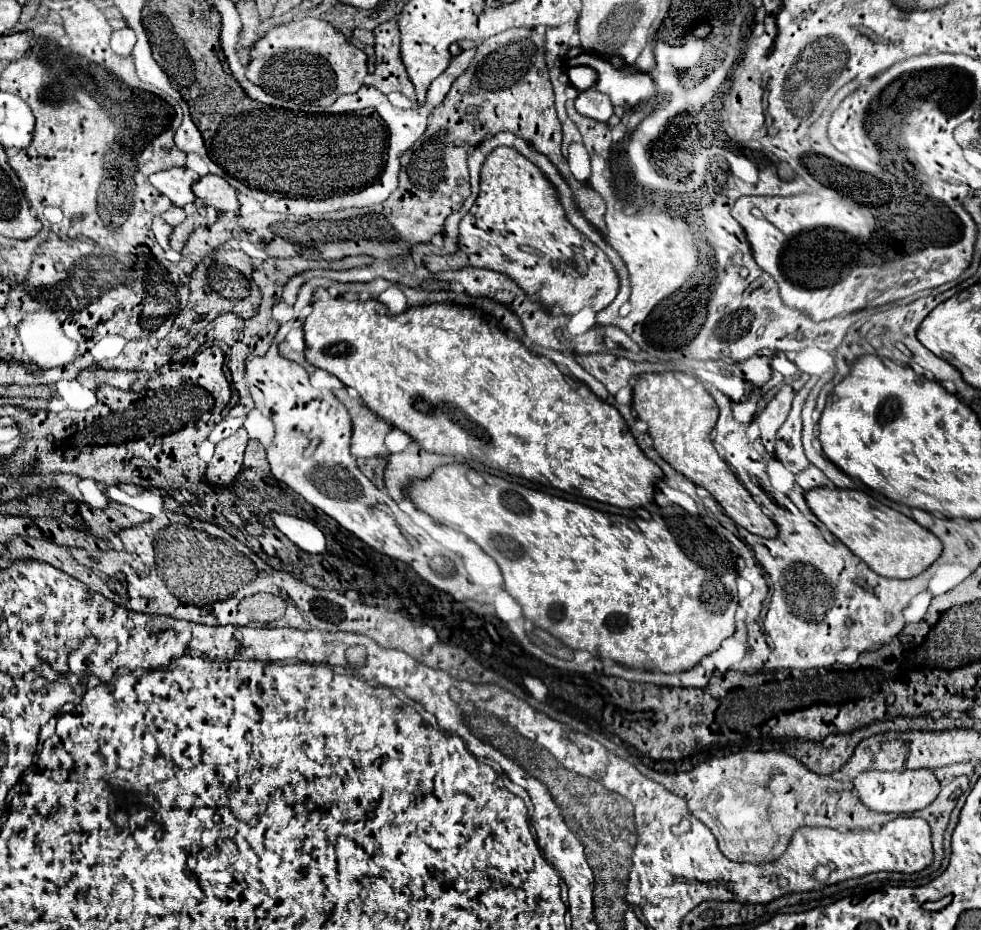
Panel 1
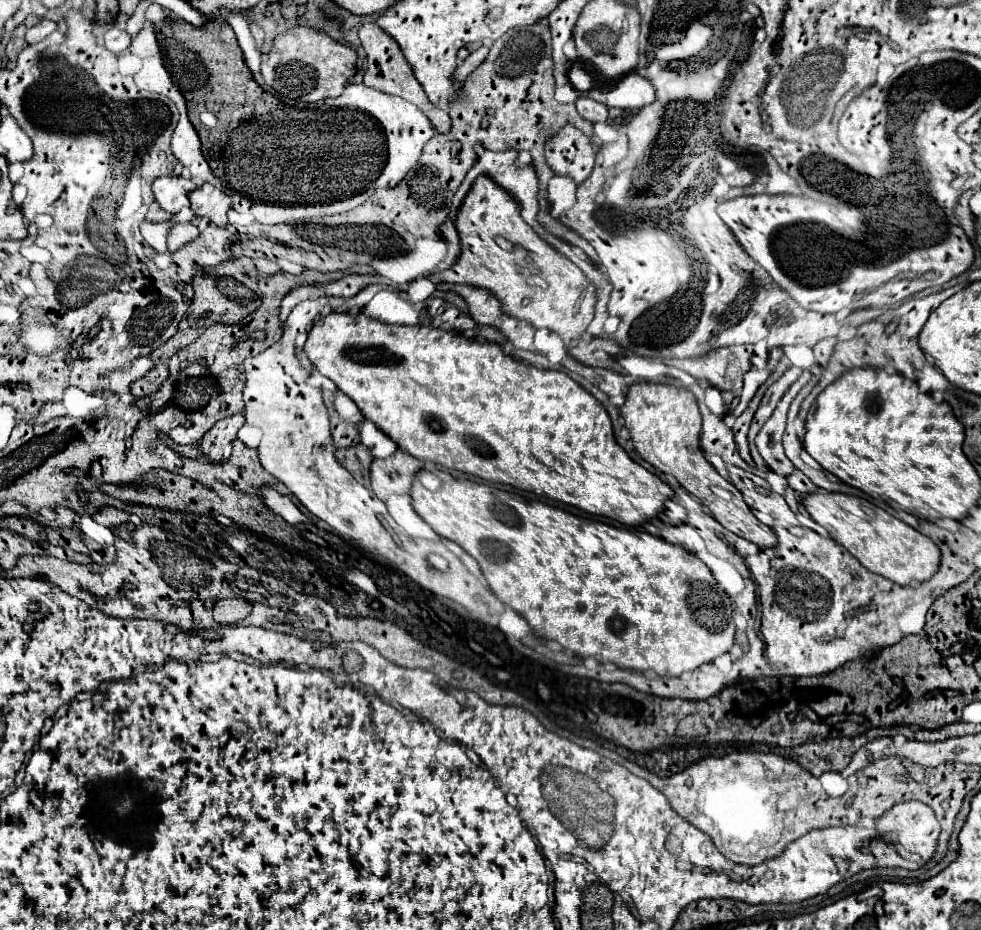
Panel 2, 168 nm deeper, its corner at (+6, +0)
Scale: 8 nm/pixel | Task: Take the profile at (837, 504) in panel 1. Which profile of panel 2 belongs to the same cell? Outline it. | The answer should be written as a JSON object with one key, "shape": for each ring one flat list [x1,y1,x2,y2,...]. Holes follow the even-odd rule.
{"shape":[[809,493,803,499,803,505,813,521,825,527,839,545,843,545,863,567,883,575,899,585,919,585,929,581,939,569,941,553,939,547,907,523,879,509,871,501,865,501,855,495,843,493]]}

